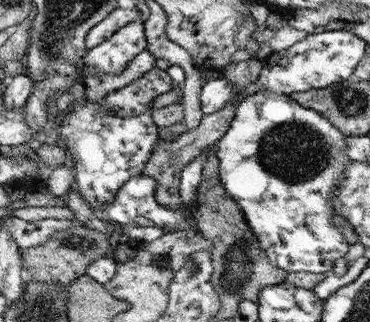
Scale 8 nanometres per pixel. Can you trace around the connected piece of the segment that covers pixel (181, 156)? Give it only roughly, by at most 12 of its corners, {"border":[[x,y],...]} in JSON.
{"border":[[237,105],[185,134],[157,143],[145,176],[157,180],[157,202],[181,213],[180,174],[236,118]]}

